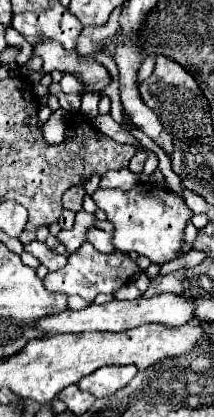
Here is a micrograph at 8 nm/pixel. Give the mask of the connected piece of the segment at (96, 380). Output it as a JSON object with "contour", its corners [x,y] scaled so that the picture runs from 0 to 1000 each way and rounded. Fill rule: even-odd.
{"contour":[[[537,875],[519,880],[481,880],[453,885],[444,894],[425,894],[425,904],[388,904],[388,914],[369,914],[369,933],[416,938],[444,952],[509,952],[528,947],[547,933],[584,928],[621,904],[631,904],[640,885],[631,875],[593,875],[593,885],[537,885]]]}

